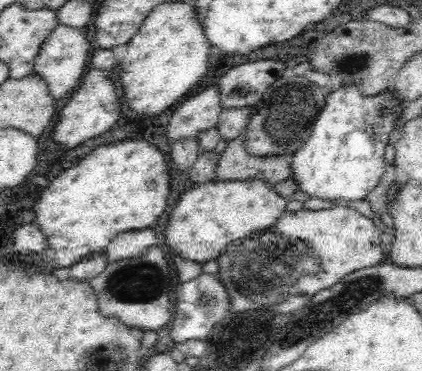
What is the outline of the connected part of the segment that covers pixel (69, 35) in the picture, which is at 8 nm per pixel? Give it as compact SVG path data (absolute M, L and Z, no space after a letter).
M60 24L43 43L41 52L35 61L35 73L46 80L47 88L56 100L63 97L68 91L75 91L84 80L83 73L86 73L87 59L92 55L91 49L93 49L89 35L86 26L69 27Z

